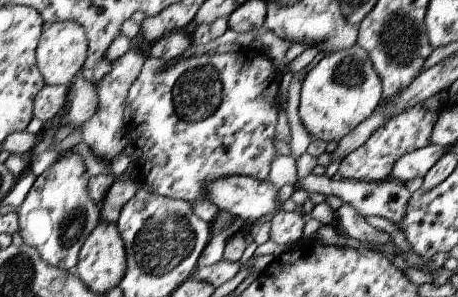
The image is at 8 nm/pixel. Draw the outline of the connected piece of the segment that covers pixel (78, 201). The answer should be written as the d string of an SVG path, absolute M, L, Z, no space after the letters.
M71 149L61 153L62 159L36 177L27 198L17 208L16 215L24 244L33 247L45 264L71 272L77 266L81 247L101 221L102 213L88 195L90 175L81 156Z

